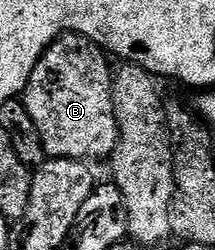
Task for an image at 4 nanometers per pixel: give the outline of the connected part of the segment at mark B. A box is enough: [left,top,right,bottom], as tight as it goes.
[21,32,119,162]

